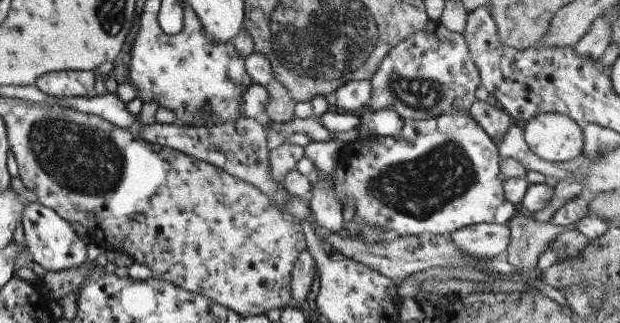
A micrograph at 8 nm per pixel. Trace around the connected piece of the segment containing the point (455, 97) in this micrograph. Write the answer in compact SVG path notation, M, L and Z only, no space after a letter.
M431 19L425 23L425 27L421 27L419 31L411 33L409 37L393 45L368 80L371 83L371 98L366 106L367 109L377 111L377 109L392 108L403 119L412 120L429 119L445 112L451 114L455 110L467 110L476 100L475 91L480 84L477 68L469 57L463 35L453 33L445 29L439 20Z

